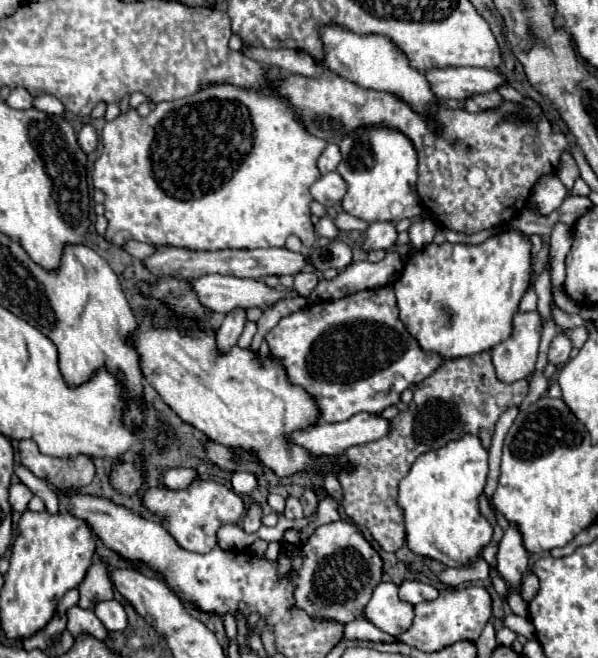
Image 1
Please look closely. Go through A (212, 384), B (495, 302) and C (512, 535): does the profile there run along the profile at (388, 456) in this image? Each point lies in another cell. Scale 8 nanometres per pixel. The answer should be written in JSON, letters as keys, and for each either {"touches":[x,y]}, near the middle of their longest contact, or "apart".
{"A":{"touches":[332,465]},"B":{"touches":[466,356]},"C":"apart"}

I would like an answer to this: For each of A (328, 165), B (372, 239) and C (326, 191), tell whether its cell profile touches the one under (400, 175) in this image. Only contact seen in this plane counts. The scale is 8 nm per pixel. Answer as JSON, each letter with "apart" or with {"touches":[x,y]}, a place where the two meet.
{"A":{"touches":[341,157]},"B":{"touches":[383,220]},"C":{"touches":[344,182]}}

